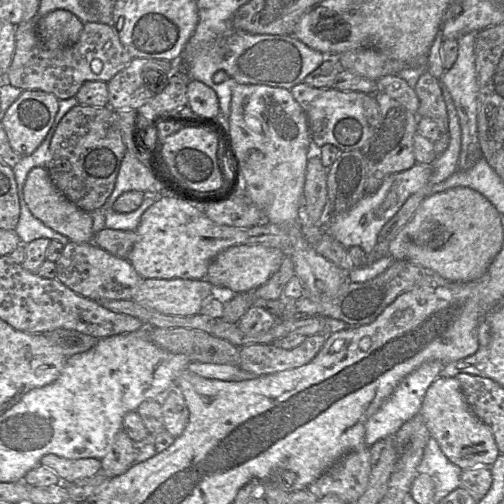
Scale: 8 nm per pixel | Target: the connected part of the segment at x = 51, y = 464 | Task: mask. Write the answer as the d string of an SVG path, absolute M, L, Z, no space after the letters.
M46 454L41 458L40 465L55 472L65 484L92 477L102 471L101 461L96 458L66 459Z

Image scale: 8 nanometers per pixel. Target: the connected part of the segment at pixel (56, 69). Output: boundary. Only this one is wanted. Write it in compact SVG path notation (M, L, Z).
M36 19L16 26L15 51L6 73L10 85L22 90L42 90L59 100L75 97L86 81L108 83L133 59L121 43L118 33L111 25L89 22L83 26L78 41L70 46L50 49L37 34Z

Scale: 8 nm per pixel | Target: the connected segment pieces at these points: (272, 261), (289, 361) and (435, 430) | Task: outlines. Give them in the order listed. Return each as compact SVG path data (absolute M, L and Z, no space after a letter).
M238 245L220 252L210 263L205 279L215 287L228 288L234 293L244 293L265 284L280 268L285 253L262 245Z
M324 334L306 336L295 348L283 349L274 344L248 344L239 348L239 368L256 377L294 369L310 362L323 346Z
M438 377L433 381L418 415L445 456L462 470L491 466L500 454L491 429L473 413L455 377Z

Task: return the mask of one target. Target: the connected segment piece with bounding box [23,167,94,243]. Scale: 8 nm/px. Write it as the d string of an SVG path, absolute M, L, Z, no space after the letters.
M35 167L28 173L24 187L24 200L32 215L45 226L67 237L69 241L76 243L92 243L94 232L93 219L89 212L83 211L63 194L52 183L48 170L45 167Z

